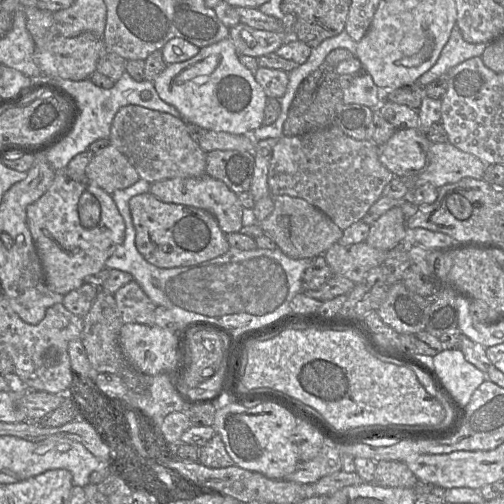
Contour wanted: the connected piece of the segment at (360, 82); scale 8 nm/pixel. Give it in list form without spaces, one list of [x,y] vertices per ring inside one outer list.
[[[363,71],[355,75],[348,88],[342,89],[342,102],[344,105],[364,105],[374,112],[377,111],[379,103],[385,100],[386,94],[387,92],[378,88],[372,77]]]

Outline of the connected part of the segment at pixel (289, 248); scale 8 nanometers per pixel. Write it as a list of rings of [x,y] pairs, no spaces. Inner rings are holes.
[[[279,195],[273,197],[273,202],[272,213],[261,221],[259,226],[263,233],[275,242],[277,248],[292,259],[315,258],[323,255],[343,235],[343,231],[326,214],[301,198]]]

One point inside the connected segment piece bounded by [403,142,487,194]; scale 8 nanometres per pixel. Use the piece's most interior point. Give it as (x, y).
(447, 164)

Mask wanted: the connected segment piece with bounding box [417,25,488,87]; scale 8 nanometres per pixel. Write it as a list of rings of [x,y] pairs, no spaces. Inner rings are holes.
[[[455,25],[437,62],[418,78],[417,83],[425,87],[460,63],[474,57],[481,57],[487,45],[488,43],[471,44],[466,42],[460,29]]]

